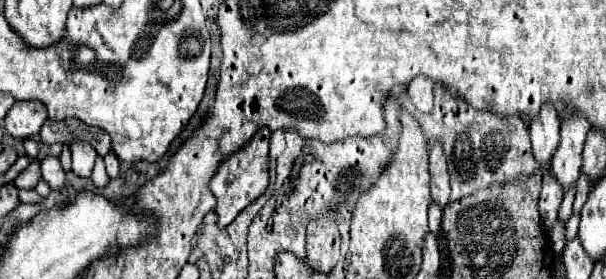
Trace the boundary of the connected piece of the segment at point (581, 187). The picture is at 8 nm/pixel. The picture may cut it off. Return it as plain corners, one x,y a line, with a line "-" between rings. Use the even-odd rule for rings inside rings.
581,173
581,179
579,179
579,185
577,185
577,193
575,193
575,203
573,203
573,211
581,211
587,197
589,197
589,185
587,185
587,177

